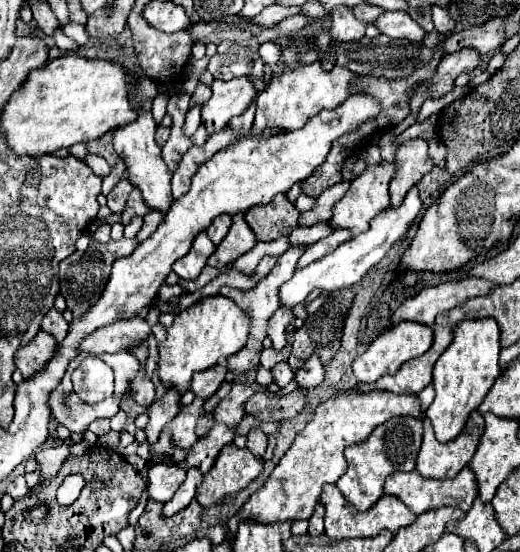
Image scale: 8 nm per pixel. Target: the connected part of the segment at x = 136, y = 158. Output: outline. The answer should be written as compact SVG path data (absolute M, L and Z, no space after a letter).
M131 71L131 73L135 77L131 99L133 99L133 103L139 105L139 117L137 117L137 121L113 131L113 147L115 147L117 155L125 161L125 165L129 169L129 181L133 187L137 187L141 191L143 201L149 207L149 211L167 213L167 209L173 203L173 197L171 197L171 175L173 173L167 169L167 165L161 157L161 147L155 143L155 121L151 117L151 101L157 95L157 87L153 85L153 81L141 77L137 71Z

